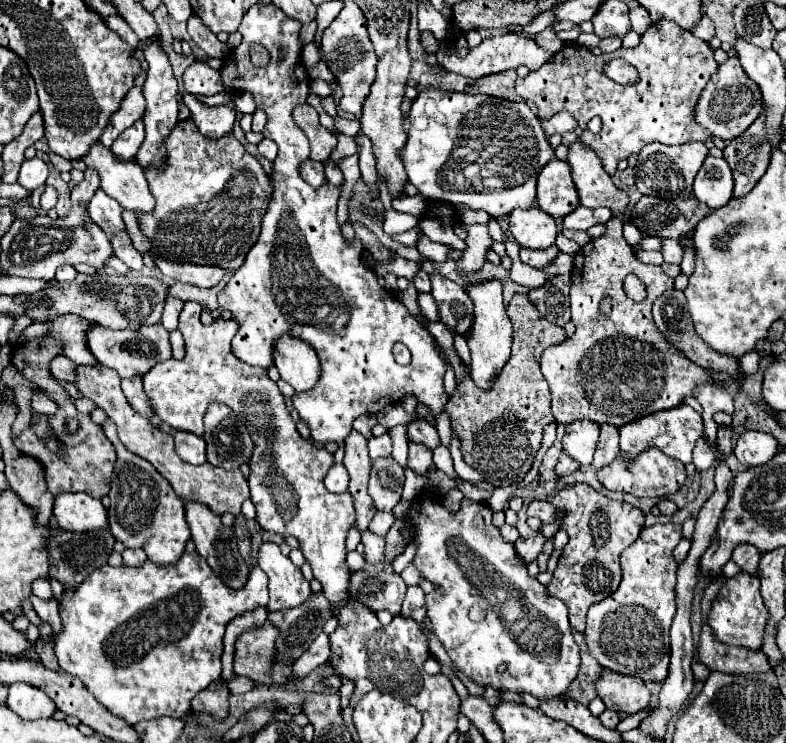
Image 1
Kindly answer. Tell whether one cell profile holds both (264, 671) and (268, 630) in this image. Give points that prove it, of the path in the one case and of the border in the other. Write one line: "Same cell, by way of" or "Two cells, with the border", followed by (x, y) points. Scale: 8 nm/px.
Same cell, by way of (264, 651)

